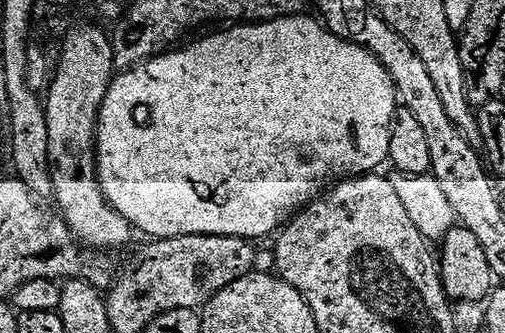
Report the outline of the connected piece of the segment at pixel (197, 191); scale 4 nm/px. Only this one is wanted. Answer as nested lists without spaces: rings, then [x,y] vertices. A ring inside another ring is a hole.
[[[315,17],[276,18],[272,22],[236,24],[224,28],[221,34],[212,34],[185,50],[157,54],[148,62],[117,73],[108,85],[102,100],[100,115],[96,121],[96,166],[97,179],[101,184],[105,200],[125,218],[137,231],[152,240],[177,238],[191,234],[213,234],[214,236],[238,236],[249,240],[275,235],[291,219],[294,207],[305,198],[317,193],[317,189],[328,187],[341,179],[371,174],[389,161],[390,132],[392,120],[398,109],[398,95],[392,77],[383,61],[354,44],[347,37],[331,34],[327,26]]]

